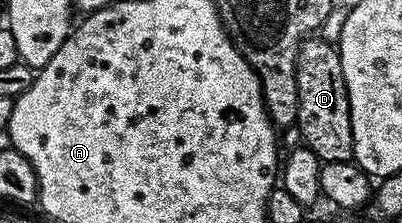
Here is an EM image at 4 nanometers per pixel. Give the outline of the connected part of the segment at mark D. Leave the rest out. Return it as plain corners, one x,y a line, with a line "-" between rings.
322,38
305,40
297,48
295,82
299,86
299,110
296,131
301,131
304,147
326,164
353,160
353,131
347,82
343,78
343,62
336,43

